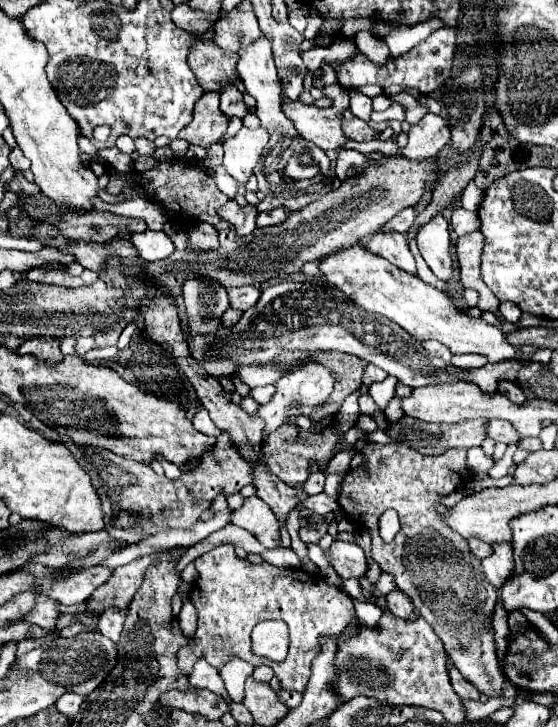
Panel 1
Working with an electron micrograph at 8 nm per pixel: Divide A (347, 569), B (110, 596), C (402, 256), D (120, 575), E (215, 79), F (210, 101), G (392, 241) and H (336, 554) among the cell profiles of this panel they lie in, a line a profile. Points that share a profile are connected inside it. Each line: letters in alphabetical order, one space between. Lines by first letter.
A H
B D
C G
E
F

